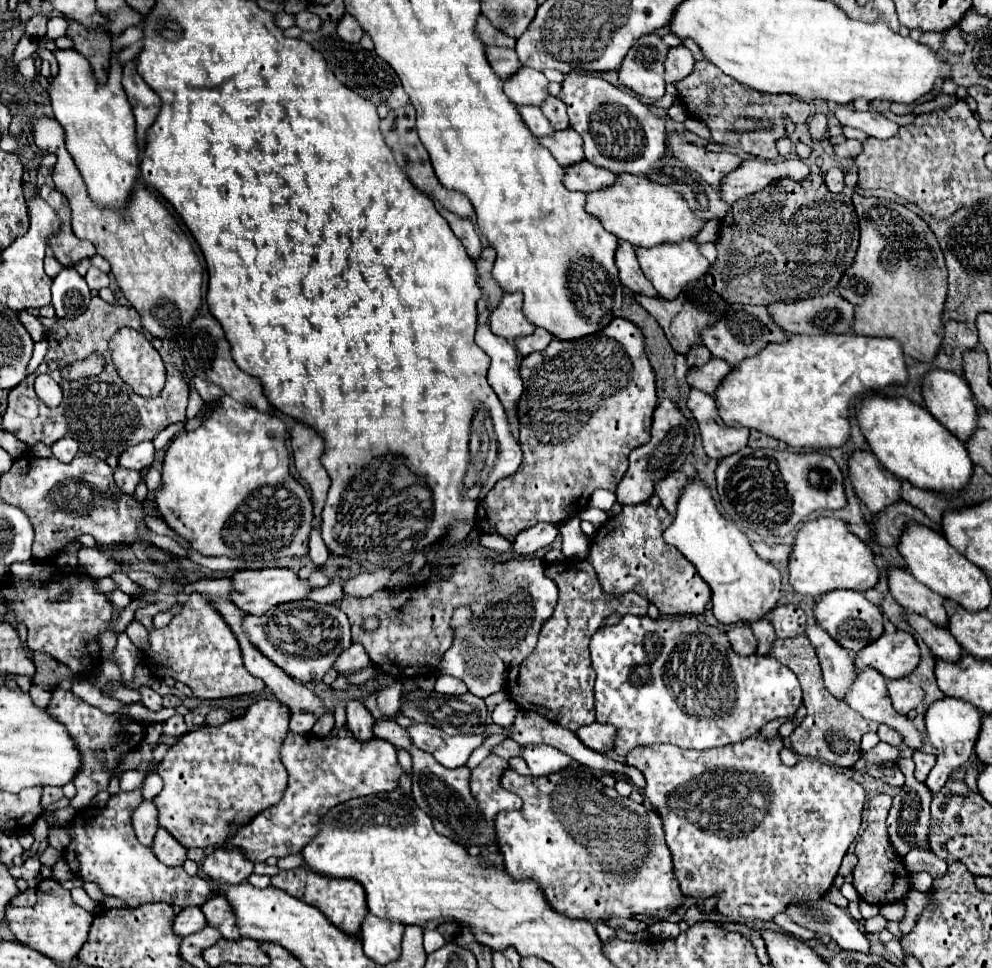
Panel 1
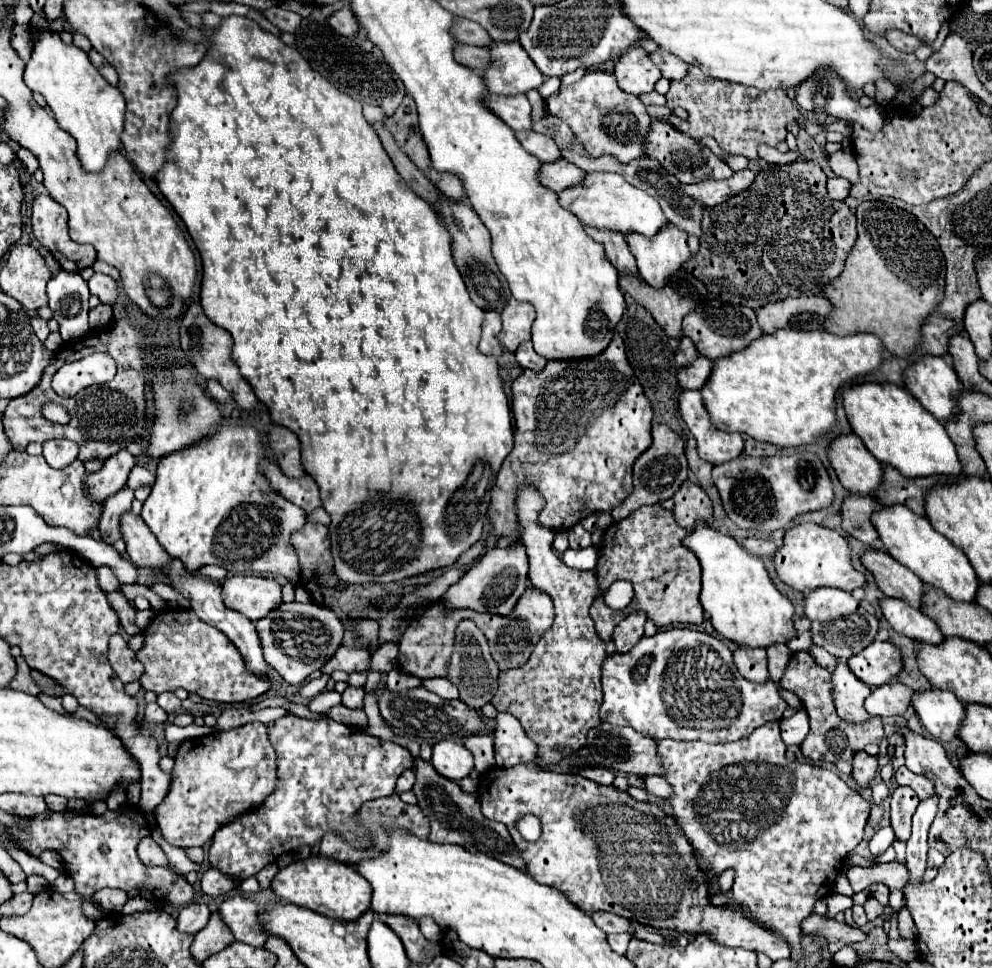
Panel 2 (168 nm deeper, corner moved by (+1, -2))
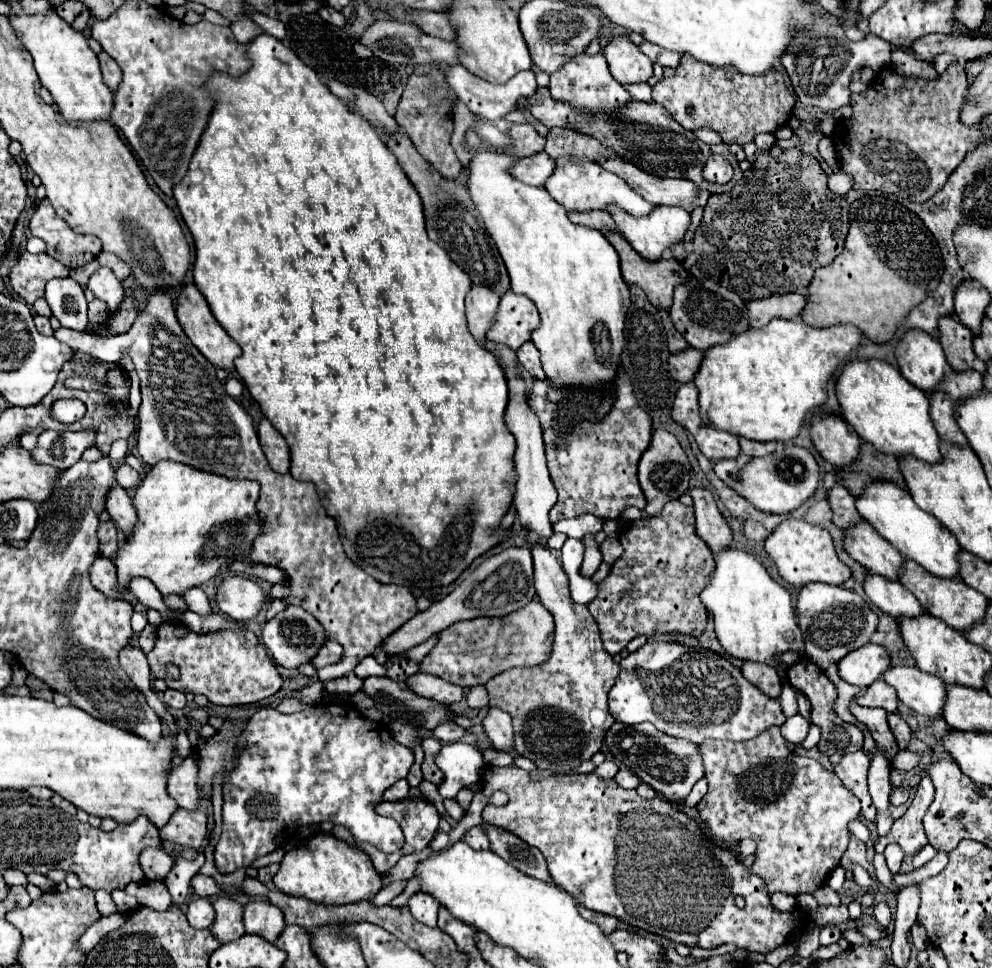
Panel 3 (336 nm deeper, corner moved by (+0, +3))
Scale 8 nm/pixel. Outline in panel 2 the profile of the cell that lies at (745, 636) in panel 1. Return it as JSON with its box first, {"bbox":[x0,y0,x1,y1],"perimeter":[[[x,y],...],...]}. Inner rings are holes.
{"bbox":[733,645,769,683],"perimeter":[[[737,645],[737,649],[733,651],[733,659],[735,659],[735,665],[737,665],[739,673],[745,679],[755,681],[755,683],[763,683],[763,681],[769,679],[765,649],[761,649],[761,647],[749,649],[749,647]]]}

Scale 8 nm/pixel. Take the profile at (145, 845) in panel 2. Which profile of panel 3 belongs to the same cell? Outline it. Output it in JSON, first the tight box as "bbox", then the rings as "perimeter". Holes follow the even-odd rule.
{"bbox":[140,848,174,880],"perimeter":[[[146,848],[140,854],[140,868],[148,880],[164,880],[172,866],[174,860],[162,848]]]}

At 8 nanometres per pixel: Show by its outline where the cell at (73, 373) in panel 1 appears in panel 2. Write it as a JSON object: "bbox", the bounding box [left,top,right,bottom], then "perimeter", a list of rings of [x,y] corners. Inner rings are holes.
{"bbox":[53,353,115,397],"perimeter":[[[93,353],[81,361],[63,365],[53,375],[53,389],[61,397],[73,397],[89,385],[101,385],[115,377],[115,361],[107,353]]]}

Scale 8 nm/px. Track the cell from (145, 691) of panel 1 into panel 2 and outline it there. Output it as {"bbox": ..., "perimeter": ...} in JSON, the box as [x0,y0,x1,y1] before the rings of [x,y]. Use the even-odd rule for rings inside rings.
{"bbox":[138,703,169,727],"perimeter":[[[147,703],[145,715],[143,715],[143,720],[138,722],[138,726],[141,727],[144,724],[162,724],[167,719],[169,719],[169,715],[157,703]]]}

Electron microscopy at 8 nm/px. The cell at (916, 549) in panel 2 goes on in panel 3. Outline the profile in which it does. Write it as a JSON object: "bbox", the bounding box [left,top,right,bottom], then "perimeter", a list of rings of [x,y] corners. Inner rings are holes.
{"bbox":[856,480,960,578],"perimeter":[[[876,480],[874,484],[866,484],[864,492],[856,498],[856,508],[860,516],[870,522],[882,538],[886,538],[904,558],[916,560],[922,568],[940,578],[956,578],[958,576],[958,552],[960,544],[956,536],[948,532],[932,514],[920,510],[912,496],[886,480]]]}

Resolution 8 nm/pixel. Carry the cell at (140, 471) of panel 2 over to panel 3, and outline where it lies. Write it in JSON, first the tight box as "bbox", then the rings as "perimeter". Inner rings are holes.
{"bbox":[116,464,140,490],"perimeter":[[[118,464],[116,466],[116,482],[130,490],[130,488],[136,488],[140,484],[140,474],[136,470],[132,470],[128,464]]]}

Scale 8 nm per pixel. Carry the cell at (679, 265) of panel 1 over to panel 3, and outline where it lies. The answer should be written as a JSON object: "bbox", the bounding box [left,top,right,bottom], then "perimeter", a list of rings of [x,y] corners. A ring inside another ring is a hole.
{"bbox":[606,206,690,260],"perimeter":[[[608,206],[606,208],[610,212],[610,216],[616,222],[618,232],[630,242],[630,246],[644,258],[648,260],[658,260],[662,256],[664,250],[668,250],[672,244],[680,242],[684,238],[684,232],[690,226],[690,214],[684,208],[672,208],[672,206],[654,206],[652,212],[648,216],[636,218],[632,214],[628,214],[626,210],[618,208],[618,206]]]}

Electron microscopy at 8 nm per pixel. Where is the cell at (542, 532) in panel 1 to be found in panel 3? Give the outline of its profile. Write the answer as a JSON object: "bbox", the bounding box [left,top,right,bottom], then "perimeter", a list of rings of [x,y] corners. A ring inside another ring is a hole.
{"bbox":[382,548,536,658],"perimeter":[[[506,548],[500,554],[494,554],[486,558],[452,594],[448,594],[444,600],[434,602],[428,610],[418,612],[412,620],[408,620],[404,626],[400,626],[392,636],[388,636],[382,642],[382,650],[388,658],[404,654],[408,648],[414,648],[428,640],[430,636],[446,630],[454,622],[460,620],[472,620],[480,616],[488,618],[504,618],[520,608],[524,608],[528,602],[536,598],[534,590],[534,572],[532,572],[532,556],[528,548]]]}

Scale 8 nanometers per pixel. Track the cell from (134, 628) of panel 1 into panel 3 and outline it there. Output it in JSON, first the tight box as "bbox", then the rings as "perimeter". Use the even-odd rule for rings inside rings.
{"bbox":[90,556,136,604],"perimeter":[[[98,556],[92,566],[90,566],[90,580],[92,586],[100,592],[104,592],[106,596],[114,596],[114,598],[124,598],[130,604],[136,604],[136,596],[128,594],[128,592],[118,592],[116,590],[116,566],[110,558]]]}

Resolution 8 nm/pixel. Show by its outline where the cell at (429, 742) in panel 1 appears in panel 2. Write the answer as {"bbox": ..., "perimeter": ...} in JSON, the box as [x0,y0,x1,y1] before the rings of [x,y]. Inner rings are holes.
{"bbox":[431,739,473,781],"perimeter":[[[443,739],[433,745],[431,763],[443,777],[459,781],[473,769],[473,755],[465,745]]]}

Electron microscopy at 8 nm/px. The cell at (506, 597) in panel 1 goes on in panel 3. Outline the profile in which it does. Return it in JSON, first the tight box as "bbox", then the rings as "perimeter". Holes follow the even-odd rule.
{"bbox":[420,600,552,688],"perimeter":[[[532,600],[528,608],[512,612],[512,616],[476,618],[452,624],[440,634],[440,642],[434,646],[434,650],[420,662],[420,670],[442,676],[444,680],[462,688],[472,688],[476,684],[486,684],[496,674],[514,666],[544,664],[552,652],[552,640],[552,614],[538,600]],[[498,642],[504,642],[506,648],[498,648]]]}

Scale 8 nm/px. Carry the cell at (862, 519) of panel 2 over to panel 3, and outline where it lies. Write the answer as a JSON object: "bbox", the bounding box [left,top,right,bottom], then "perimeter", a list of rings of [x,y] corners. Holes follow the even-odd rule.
{"bbox":[828,486,860,528],"perimeter":[[[834,486],[828,492],[828,502],[832,508],[832,522],[840,528],[848,528],[852,524],[856,524],[856,520],[860,518],[854,506],[854,496],[844,488],[844,486]]]}

